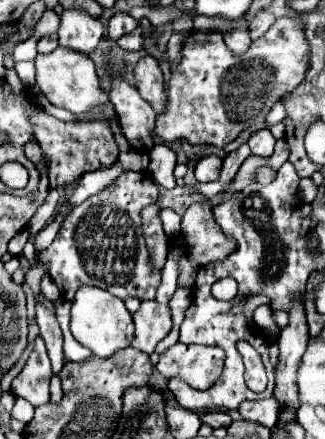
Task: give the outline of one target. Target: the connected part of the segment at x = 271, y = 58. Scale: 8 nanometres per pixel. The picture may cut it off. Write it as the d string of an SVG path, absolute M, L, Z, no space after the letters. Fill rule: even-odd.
M291 18L277 20L261 38L253 40L249 50L241 56L237 56L235 52L229 52L219 32L193 30L181 50L181 58L183 58L181 64L171 70L173 76L169 86L169 102L165 112L157 116L155 132L165 142L187 140L189 144L213 144L217 148L225 148L243 130L251 126L263 126L265 124L263 112L267 112L275 102L285 98L289 92L293 92L293 88L301 84L305 68L307 68L307 54L309 54L309 48L305 42L303 24Z

